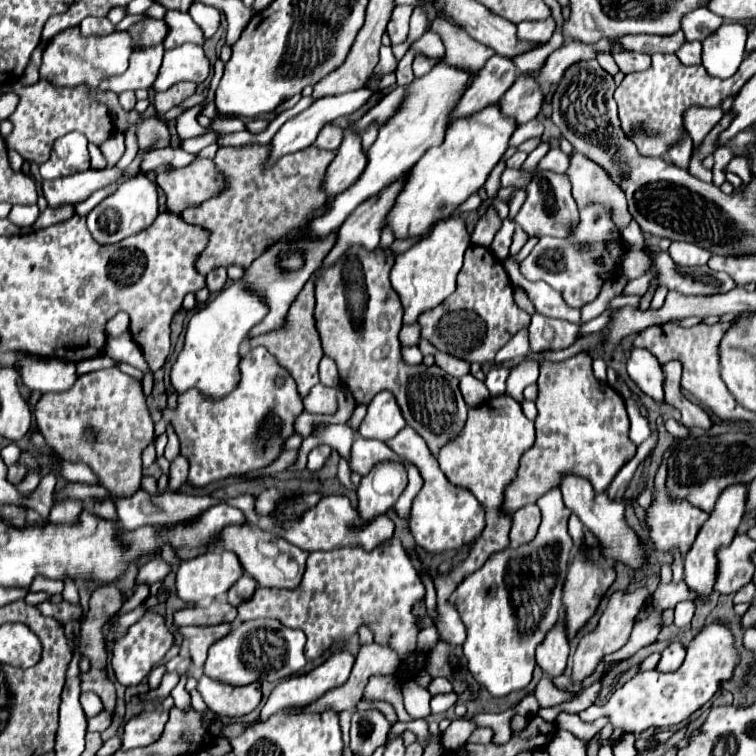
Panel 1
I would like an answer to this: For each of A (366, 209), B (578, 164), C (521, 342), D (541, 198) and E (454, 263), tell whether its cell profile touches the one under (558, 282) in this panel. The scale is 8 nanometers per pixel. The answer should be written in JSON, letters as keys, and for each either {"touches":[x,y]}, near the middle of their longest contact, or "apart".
{"A":"apart","B":{"touches":[608,207]},"C":"apart","D":{"touches":[566,234]},"E":"apart"}

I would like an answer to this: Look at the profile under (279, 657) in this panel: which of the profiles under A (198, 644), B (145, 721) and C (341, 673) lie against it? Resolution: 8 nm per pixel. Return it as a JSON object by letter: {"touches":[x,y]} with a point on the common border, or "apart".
{"A":{"touches":[212,644]},"B":"apart","C":{"touches":[286,678]}}

